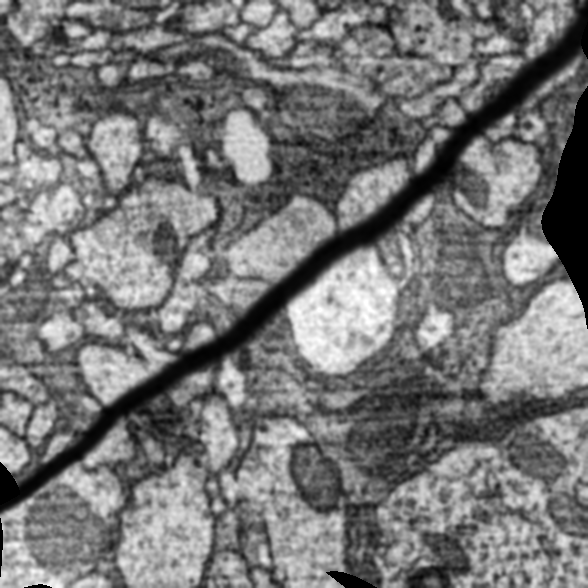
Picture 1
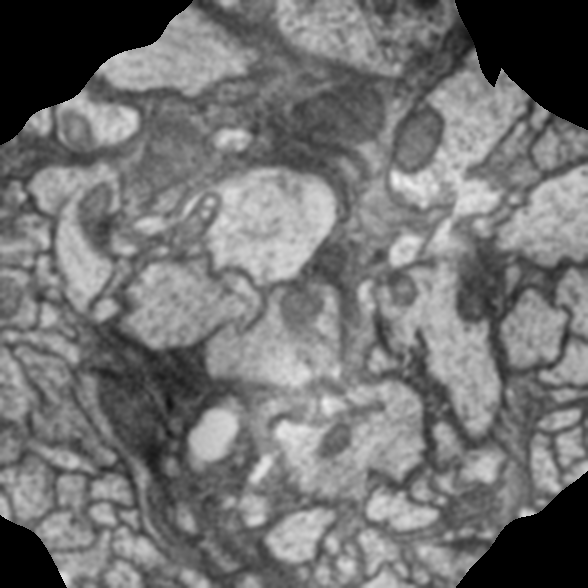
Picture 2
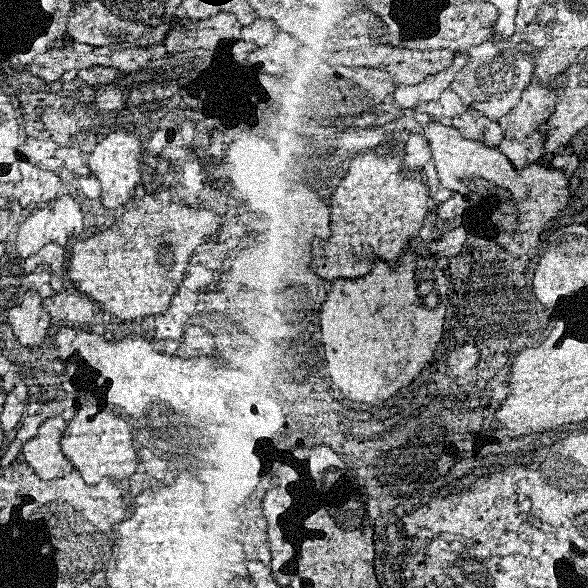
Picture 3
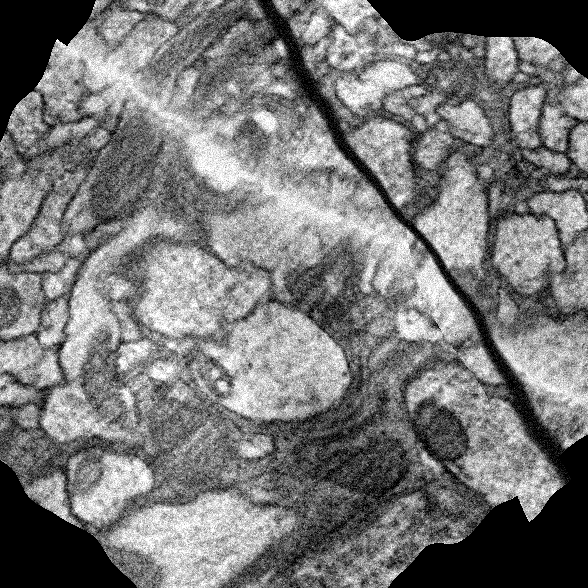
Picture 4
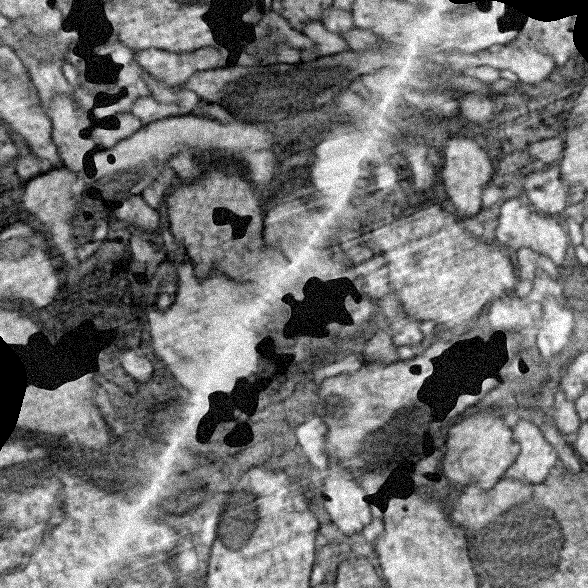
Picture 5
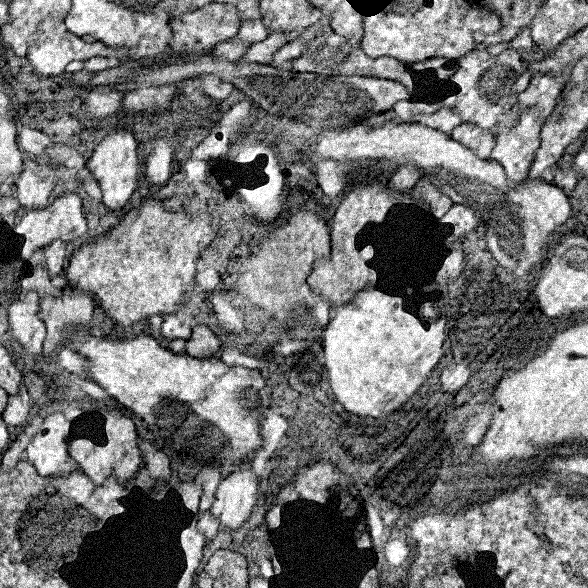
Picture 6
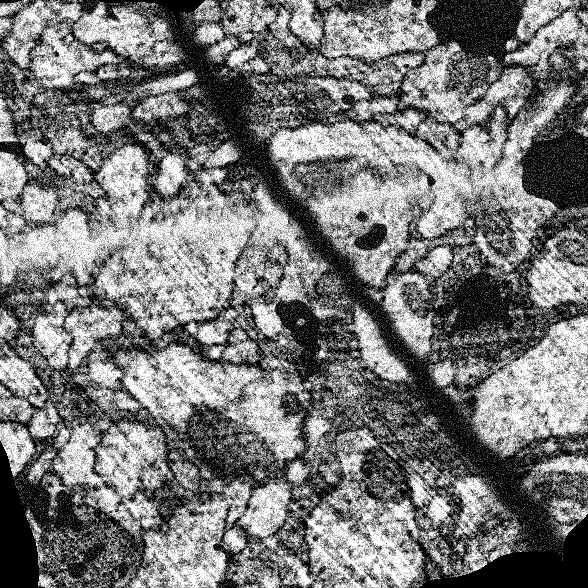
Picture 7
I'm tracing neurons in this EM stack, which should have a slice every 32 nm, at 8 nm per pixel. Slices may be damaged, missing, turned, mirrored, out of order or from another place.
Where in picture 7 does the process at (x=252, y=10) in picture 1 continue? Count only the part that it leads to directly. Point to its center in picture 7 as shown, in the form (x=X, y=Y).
(x=207, y=35)

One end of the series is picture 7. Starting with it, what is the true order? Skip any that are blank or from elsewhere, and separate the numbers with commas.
7, 6, 5, 4, 3, 2, 1

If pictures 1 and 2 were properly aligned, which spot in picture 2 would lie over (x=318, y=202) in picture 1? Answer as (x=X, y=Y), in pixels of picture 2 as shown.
(x=202, y=362)

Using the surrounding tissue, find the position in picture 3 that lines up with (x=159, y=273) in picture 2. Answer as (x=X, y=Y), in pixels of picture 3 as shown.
(x=410, y=213)

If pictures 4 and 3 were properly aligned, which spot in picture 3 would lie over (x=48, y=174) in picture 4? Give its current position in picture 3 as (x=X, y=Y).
(x=364, y=35)

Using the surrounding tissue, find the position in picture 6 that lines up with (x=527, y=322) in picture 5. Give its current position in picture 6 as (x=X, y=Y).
(x=55, y=313)

